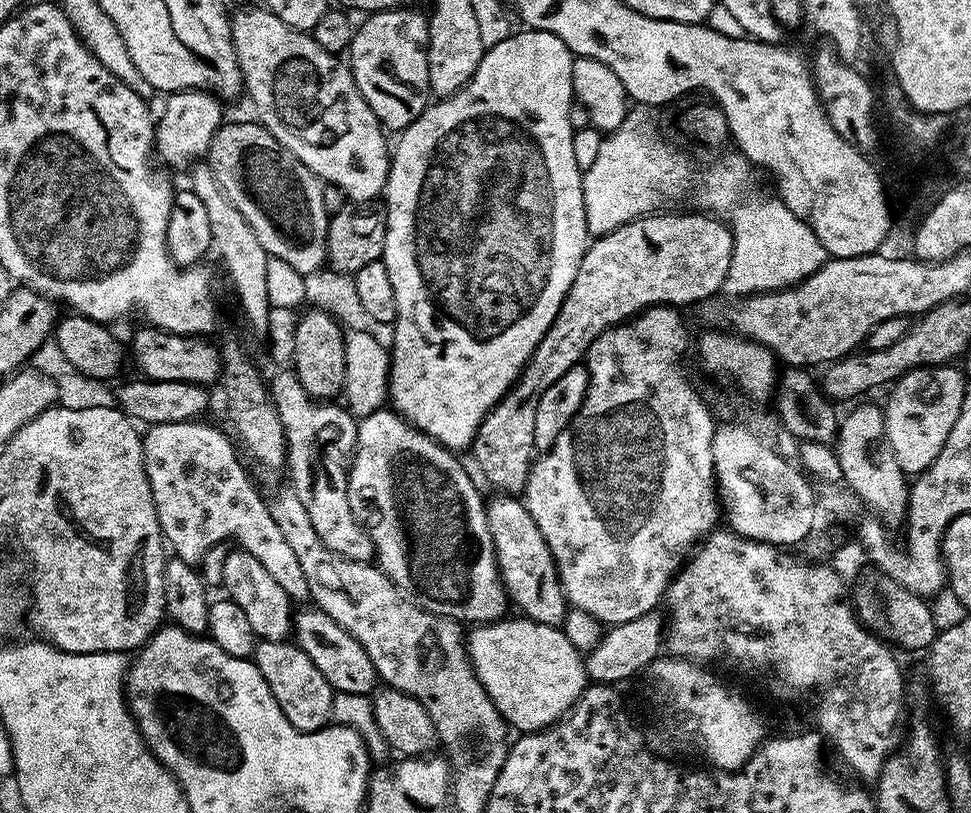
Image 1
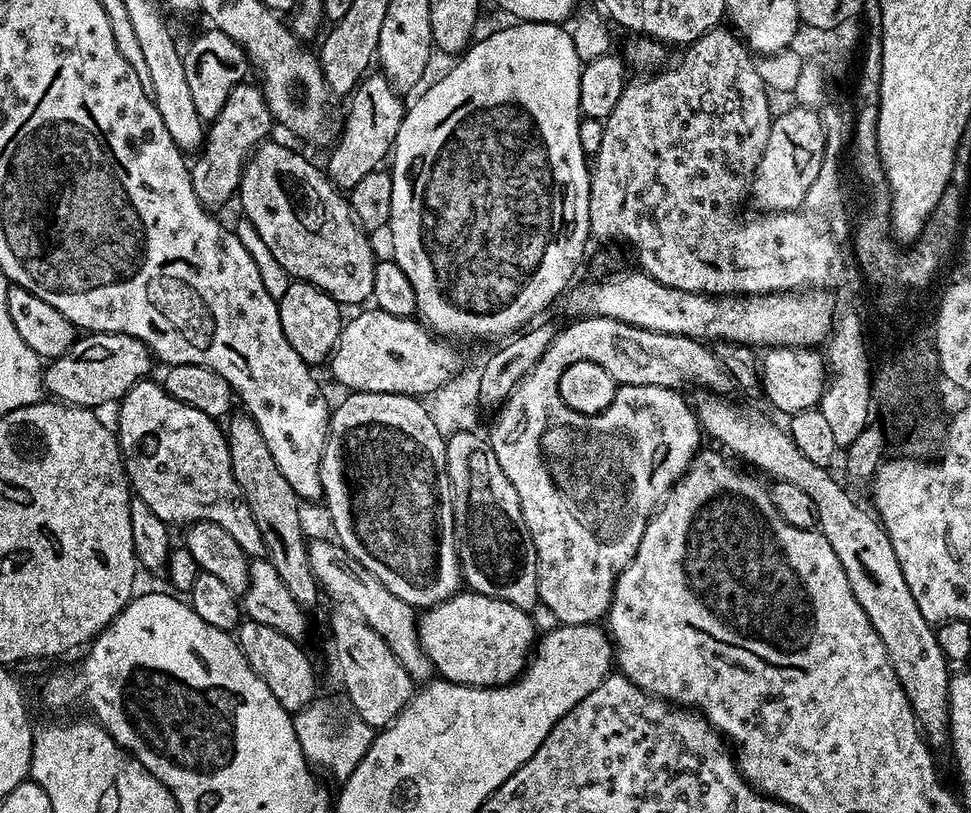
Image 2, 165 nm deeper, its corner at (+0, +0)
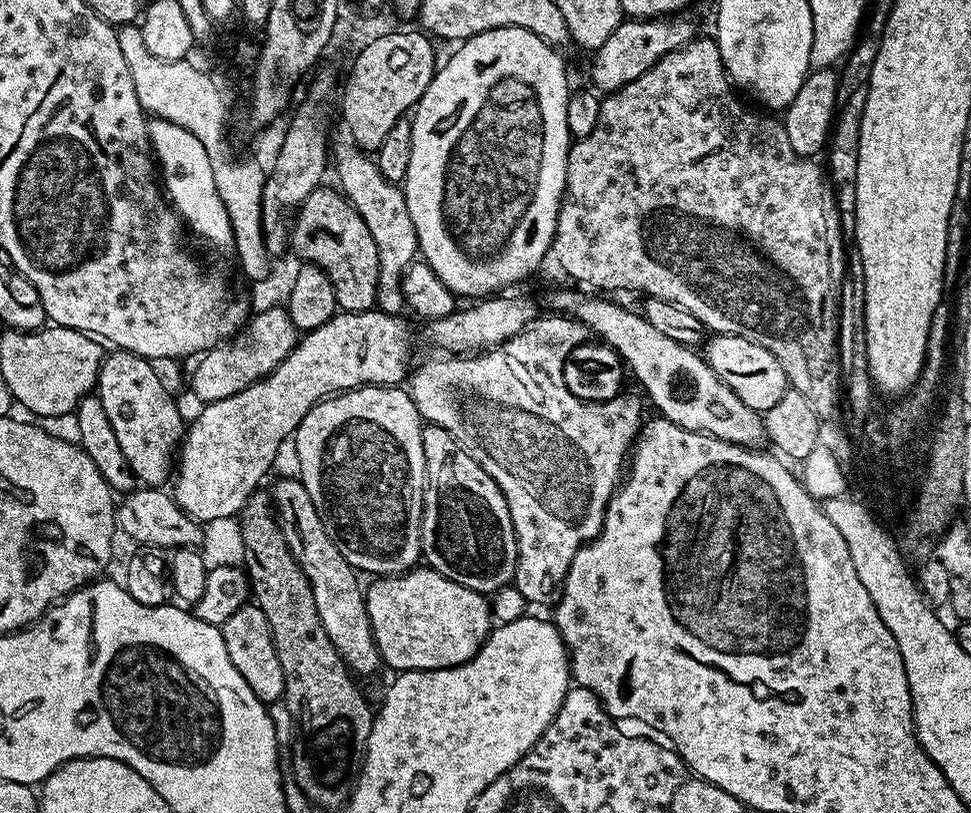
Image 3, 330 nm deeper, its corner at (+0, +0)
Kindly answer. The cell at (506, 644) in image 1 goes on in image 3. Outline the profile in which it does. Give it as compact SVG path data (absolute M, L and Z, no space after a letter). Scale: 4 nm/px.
M417 566L410 572L399 576L386 576L372 583L376 584L367 585L366 588L370 626L381 661L387 667L389 664L390 667L396 668L397 673L438 670L465 664L478 654L494 627L492 606L485 593L470 590L430 567Z

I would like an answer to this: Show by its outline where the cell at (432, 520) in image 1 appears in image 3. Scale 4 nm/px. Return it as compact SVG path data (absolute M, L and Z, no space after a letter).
M369 384L363 388L351 388L348 392L342 392L321 400L319 404L309 410L306 418L300 420L300 425L296 428L294 433L296 460L300 463L298 479L306 486L306 494L310 494L310 502L314 502L314 510L318 510L326 530L342 550L346 562L350 562L357 573L373 572L373 577L376 578L399 576L412 571L421 563L420 527L424 514L424 488L428 484L428 459L422 446L422 433L424 433L422 417L411 395L403 387L378 384Z

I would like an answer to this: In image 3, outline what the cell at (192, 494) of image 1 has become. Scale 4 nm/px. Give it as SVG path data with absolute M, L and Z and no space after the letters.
M112 350L104 357L100 364L100 379L98 381L98 395L102 407L106 409L106 418L110 418L110 426L114 426L114 435L122 445L122 454L126 454L126 462L130 462L132 472L137 481L144 486L164 486L169 483L174 472L174 461L178 456L178 449L184 439L186 419L180 413L174 397L168 393L166 385L160 381L156 373L157 365L144 356L123 350Z

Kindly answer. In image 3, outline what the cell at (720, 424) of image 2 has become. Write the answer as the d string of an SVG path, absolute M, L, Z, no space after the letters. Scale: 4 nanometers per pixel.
M560 292L556 296L556 304L561 313L571 314L575 319L581 320L591 333L596 332L601 341L608 347L614 349L624 361L627 371L636 375L638 383L644 387L643 395L652 399L652 404L657 408L659 415L672 424L682 426L691 432L704 432L707 436L713 436L719 440L725 440L731 444L741 444L744 448L759 449L760 443L765 443L766 433L761 413L750 410L718 374L708 365L707 359L695 347L688 347L679 344L673 338L666 338L665 335L653 327L647 318L639 311L631 312L612 300L603 300L603 295L588 294L592 296L579 296L576 292Z

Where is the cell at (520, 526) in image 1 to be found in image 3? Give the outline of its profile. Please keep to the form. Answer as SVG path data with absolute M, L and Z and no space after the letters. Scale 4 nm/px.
M425 423L422 446L428 459L428 484L424 488L420 551L427 567L475 592L495 594L499 588L509 587L516 579L520 555L510 506L502 490L472 454L462 448L442 426Z

